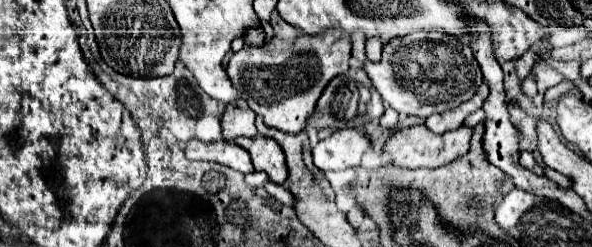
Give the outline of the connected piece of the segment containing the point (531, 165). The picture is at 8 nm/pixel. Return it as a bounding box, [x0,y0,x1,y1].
[521,151,543,175]

